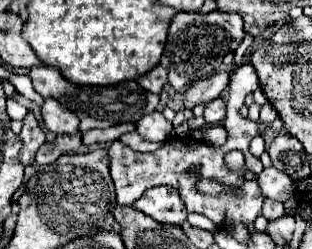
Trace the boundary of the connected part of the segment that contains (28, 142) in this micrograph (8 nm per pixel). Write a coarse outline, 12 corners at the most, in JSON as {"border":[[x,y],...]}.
{"border":[[32,111],[24,117],[20,161],[32,165],[46,143]]}

